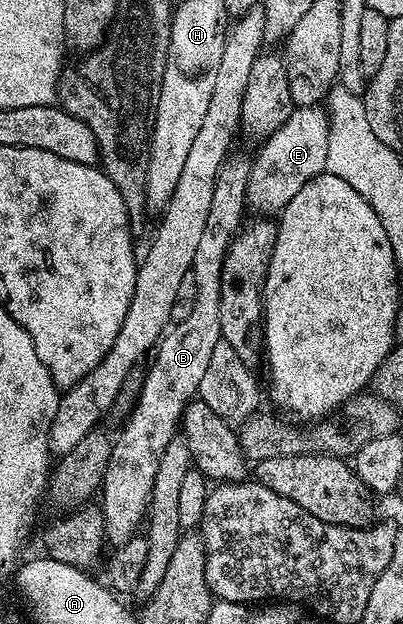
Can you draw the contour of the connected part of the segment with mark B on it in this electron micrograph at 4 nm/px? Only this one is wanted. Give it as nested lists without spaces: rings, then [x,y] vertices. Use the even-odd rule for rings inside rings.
[[[232,152],[224,161],[213,187],[213,201],[202,230],[202,238],[194,252],[190,269],[197,283],[197,299],[193,299],[193,311],[185,319],[174,322],[163,334],[155,358],[143,377],[139,398],[123,425],[123,430],[114,438],[108,466],[105,467],[101,488],[103,510],[103,536],[112,546],[125,543],[140,532],[147,516],[147,504],[151,501],[153,478],[165,447],[180,432],[185,407],[199,392],[199,384],[208,370],[213,347],[221,335],[221,271],[227,249],[244,224],[243,209],[248,208],[247,184],[252,158],[243,153]]]

